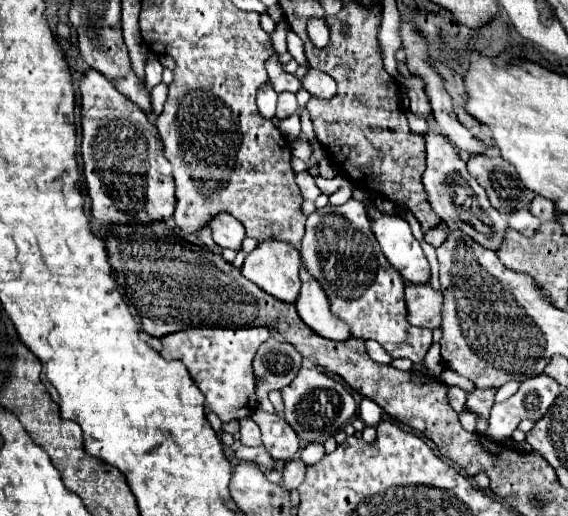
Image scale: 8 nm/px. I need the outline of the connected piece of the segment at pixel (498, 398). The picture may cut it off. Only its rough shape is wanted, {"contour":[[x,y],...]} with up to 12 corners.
{"contour":[[511,380],[500,387],[495,402],[501,402],[516,393],[517,380]]}

